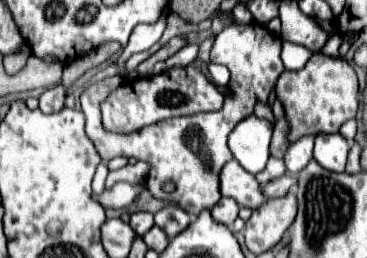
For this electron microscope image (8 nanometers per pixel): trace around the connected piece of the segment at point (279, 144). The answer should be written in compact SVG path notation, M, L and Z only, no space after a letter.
M279 118L275 122L275 130L273 130L273 140L271 140L271 154L275 158L283 158L285 150L289 144L285 144L285 118Z

